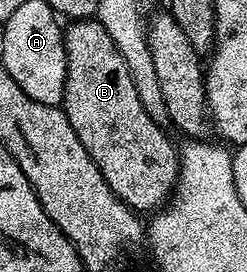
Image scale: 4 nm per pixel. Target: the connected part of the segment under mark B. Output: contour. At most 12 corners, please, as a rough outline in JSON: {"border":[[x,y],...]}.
{"border":[[97,18],[64,27],[60,104],[135,212],[169,200],[178,149]]}

